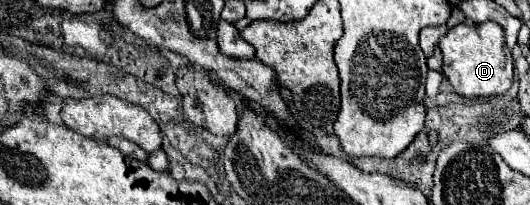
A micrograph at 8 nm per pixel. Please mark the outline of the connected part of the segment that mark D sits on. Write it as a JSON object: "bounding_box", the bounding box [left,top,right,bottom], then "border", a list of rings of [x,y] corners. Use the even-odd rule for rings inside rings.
{"bounding_box":[439,22,513,96],"border":[[[483,22],[479,30],[475,24],[457,24],[439,40],[439,48],[443,52],[443,74],[459,96],[493,96],[509,90],[513,82],[513,58],[505,54],[505,34],[497,22]]]}

